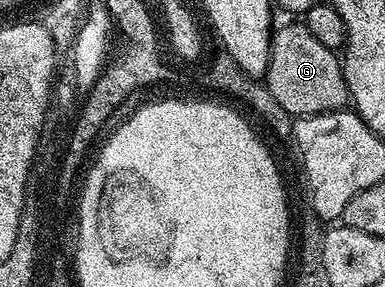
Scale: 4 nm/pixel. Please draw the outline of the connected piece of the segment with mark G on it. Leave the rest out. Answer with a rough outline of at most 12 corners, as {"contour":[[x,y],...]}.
{"contour":[[305,23],[273,33],[264,83],[293,117],[349,103],[335,49]]}

